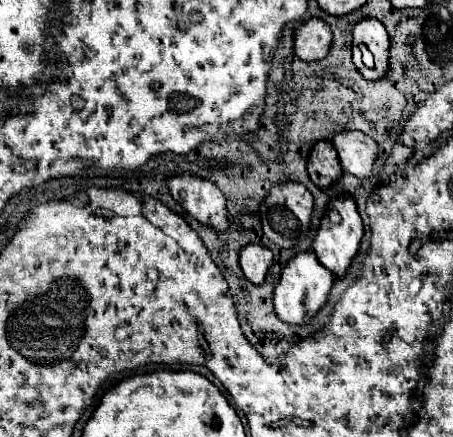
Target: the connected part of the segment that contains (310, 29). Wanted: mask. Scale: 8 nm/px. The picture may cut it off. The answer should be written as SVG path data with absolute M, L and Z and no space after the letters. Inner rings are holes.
M311 18L295 30L295 52L305 62L323 60L333 46L333 30L321 18Z

